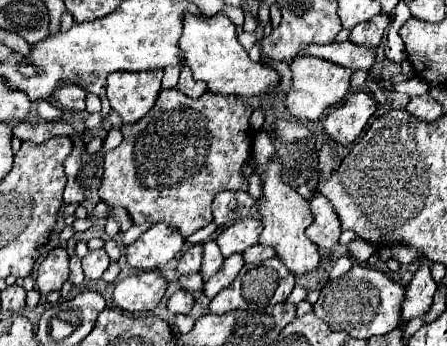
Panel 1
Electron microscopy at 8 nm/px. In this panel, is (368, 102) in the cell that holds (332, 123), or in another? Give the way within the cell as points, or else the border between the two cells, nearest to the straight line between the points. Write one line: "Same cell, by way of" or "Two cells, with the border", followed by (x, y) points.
Same cell, by way of (343, 116)

